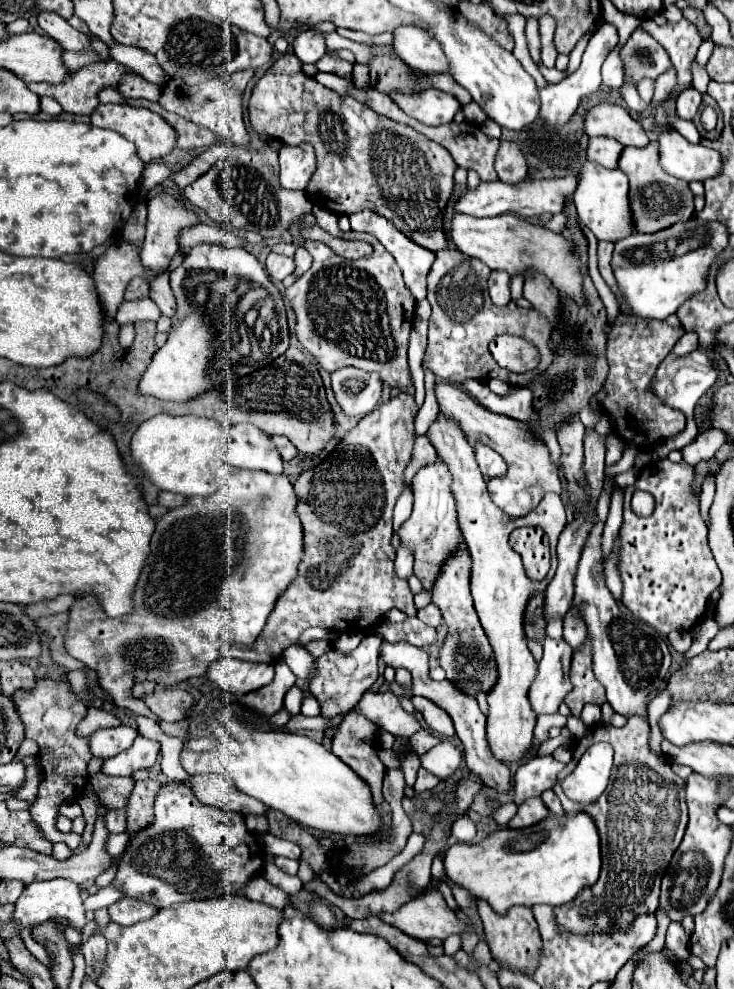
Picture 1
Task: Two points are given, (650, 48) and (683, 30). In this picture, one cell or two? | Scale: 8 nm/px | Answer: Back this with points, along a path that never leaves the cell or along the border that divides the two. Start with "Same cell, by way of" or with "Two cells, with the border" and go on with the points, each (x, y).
Two cells, with the border (639, 28), (644, 28), (664, 46), (664, 49), (666, 49), (670, 56), (672, 66)

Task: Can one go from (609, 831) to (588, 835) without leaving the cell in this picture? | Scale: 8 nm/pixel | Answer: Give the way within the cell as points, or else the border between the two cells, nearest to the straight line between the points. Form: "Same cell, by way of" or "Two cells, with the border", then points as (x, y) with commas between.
Two cells, with the border (554, 907), (569, 903), (582, 889), (593, 885), (598, 881), (601, 871), (600, 836), (594, 820), (585, 811), (578, 813), (576, 816), (565, 814)

